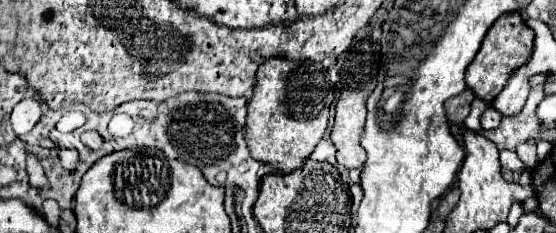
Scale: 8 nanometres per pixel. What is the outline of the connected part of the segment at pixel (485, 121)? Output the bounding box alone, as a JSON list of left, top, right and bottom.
[481,104,501,130]

